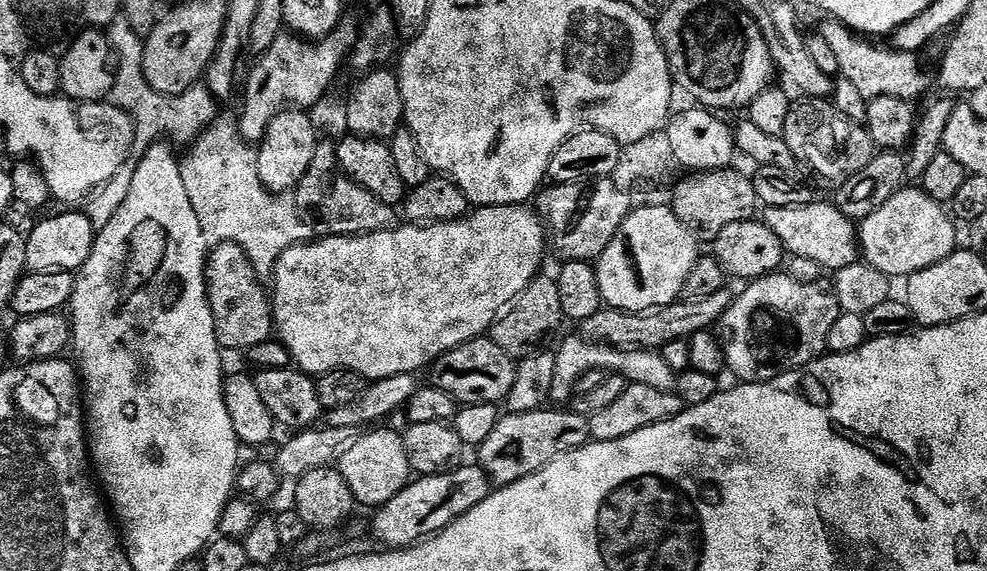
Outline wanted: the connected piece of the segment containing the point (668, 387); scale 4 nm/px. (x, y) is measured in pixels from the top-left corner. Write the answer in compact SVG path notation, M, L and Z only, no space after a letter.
M580 334L575 335L566 337L560 348L555 349L554 383L550 385L550 400L553 405L567 405L576 391L576 379L595 368L603 368L605 373L623 376L634 384L651 386L653 390L675 392L678 374L670 370L670 366L666 366L659 351L647 348L614 348L610 344L589 340Z

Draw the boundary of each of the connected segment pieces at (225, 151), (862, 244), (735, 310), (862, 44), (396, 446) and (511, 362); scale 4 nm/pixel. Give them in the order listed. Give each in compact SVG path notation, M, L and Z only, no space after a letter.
M223 116L213 120L185 151L189 152L180 160L182 183L186 186L186 195L190 197L190 206L194 206L194 214L198 214L198 226L202 226L205 245L234 242L242 246L242 250L246 250L246 258L250 258L254 266L256 276L260 281L268 282L273 279L276 271L276 259L294 245L307 241L310 233L300 220L295 195L268 192L266 186L262 186L262 178L258 178L256 148L240 137L239 123L233 117L231 120Z
M905 186L892 195L885 204L878 206L874 214L859 221L858 248L862 253L863 263L874 266L874 270L882 270L882 274L893 278L899 276L907 278L918 270L926 270L926 266L934 266L934 262L942 262L942 258L957 251L955 226L957 227L953 217L946 211L945 205L927 196L919 187Z
M773 274L764 276L761 280L751 281L747 285L748 288L741 296L737 295L732 301L732 305L726 310L726 314L721 318L718 325L718 335L720 344L724 348L724 362L729 373L733 372L737 377L737 381L746 384L758 384L761 380L772 380L776 376L781 376L783 372L792 372L796 368L806 366L812 360L819 360L821 356L828 352L828 339L830 338L830 329L834 326L834 322L840 316L840 307L838 306L838 298L835 291L824 289L823 283L807 284L806 282L794 282L794 278L790 278L786 274Z
M824 18L818 28L818 34L830 42L834 55L838 58L840 76L850 80L867 101L883 96L902 98L909 102L923 94L930 84L930 76L920 72L920 64L915 52L895 52L890 46L875 48L875 43L861 38L851 28L845 28L839 20Z
M380 426L377 432L357 435L356 441L344 449L338 457L338 467L342 478L346 478L346 486L350 486L350 494L354 494L357 505L365 504L369 510L390 502L410 482L413 475L410 462L406 458L406 446L403 435L399 431L391 432Z
M481 338L479 340L471 340L465 344L460 344L454 350L444 352L430 366L432 372L431 387L438 390L444 390L446 394L450 394L456 399L457 405L466 404L495 404L507 401L510 392L510 386L514 384L516 377L517 361L506 354L506 350L502 350L502 346L498 346L491 338Z

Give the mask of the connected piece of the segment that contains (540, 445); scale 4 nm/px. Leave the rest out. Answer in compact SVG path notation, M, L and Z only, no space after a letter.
M537 410L501 415L486 442L478 449L479 467L493 485L513 484L544 468L558 454L569 452L589 443L588 417L571 410Z

